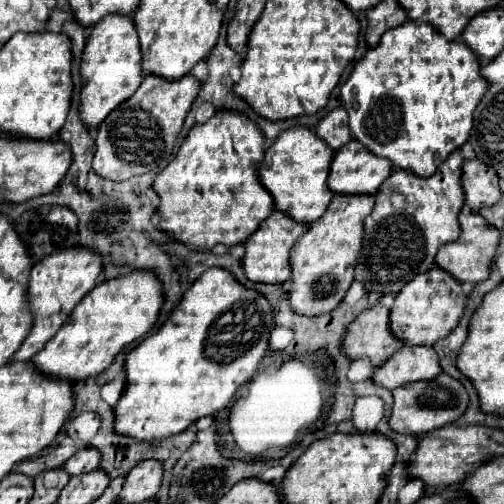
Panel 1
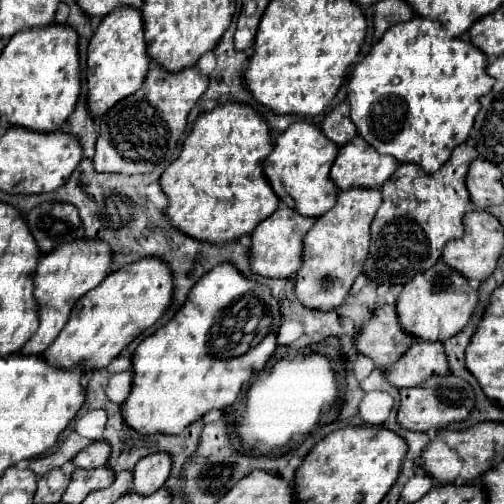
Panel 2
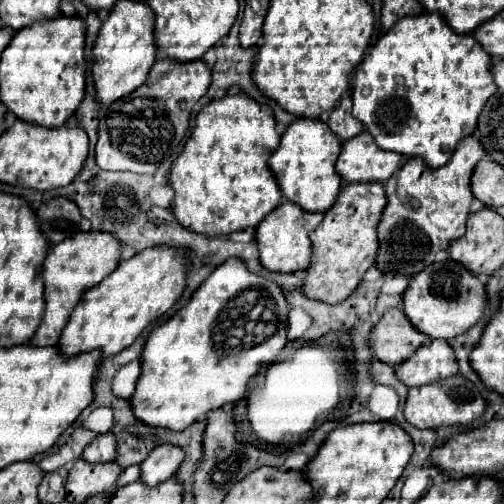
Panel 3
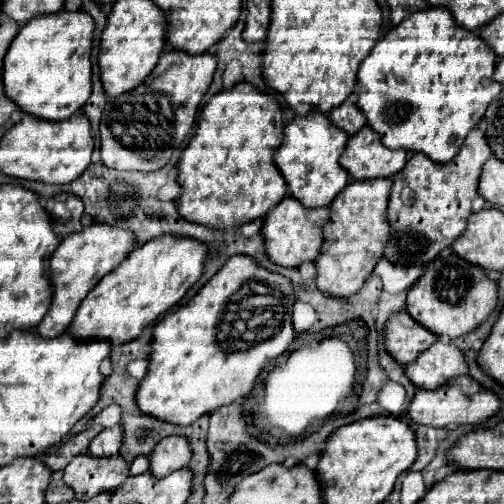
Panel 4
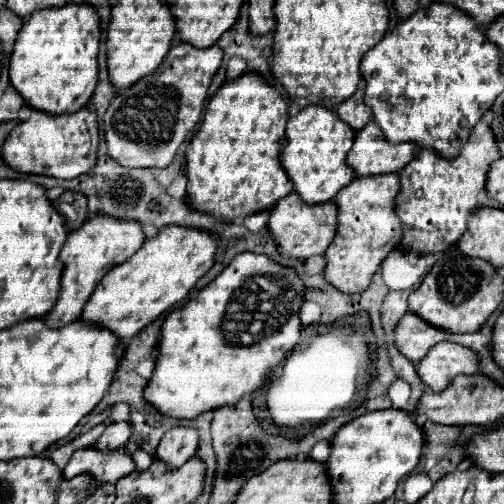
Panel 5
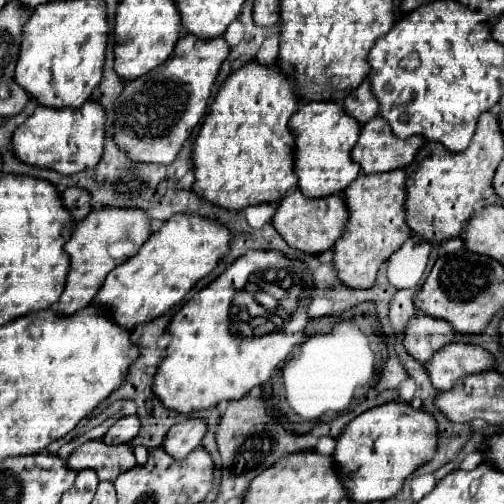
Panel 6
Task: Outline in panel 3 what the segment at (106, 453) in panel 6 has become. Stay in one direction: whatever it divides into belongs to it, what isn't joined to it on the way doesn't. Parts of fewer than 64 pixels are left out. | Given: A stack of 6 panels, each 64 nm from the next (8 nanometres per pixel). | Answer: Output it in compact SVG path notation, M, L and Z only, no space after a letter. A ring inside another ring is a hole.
M76 460L66 478L66 490L70 492L66 498L72 502L86 502L92 494L102 494L116 488L116 482L122 474L120 464L104 462L104 464L88 464L86 460Z

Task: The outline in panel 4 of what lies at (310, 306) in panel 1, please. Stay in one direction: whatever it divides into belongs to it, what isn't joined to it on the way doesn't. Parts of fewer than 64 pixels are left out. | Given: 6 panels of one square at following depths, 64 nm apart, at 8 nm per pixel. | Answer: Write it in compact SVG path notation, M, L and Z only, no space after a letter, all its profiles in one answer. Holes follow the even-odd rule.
M392 178L352 180L332 200L330 224L326 224L326 242L316 258L318 288L326 296L352 296L370 278L374 266L384 256L384 248L392 238L392 224L388 220L388 200Z

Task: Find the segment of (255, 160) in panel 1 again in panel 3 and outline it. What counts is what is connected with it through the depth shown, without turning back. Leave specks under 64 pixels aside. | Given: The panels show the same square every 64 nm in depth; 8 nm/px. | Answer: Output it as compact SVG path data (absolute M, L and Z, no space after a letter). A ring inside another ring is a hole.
M238 92L234 96L228 94L224 98L208 102L196 116L196 126L170 170L172 188L176 192L172 210L178 222L184 224L184 228L206 236L226 236L236 230L258 226L264 216L272 212L282 200L282 190L268 166L268 158L278 148L278 144L280 134L276 130L276 118L272 116L270 106L256 102L244 92Z

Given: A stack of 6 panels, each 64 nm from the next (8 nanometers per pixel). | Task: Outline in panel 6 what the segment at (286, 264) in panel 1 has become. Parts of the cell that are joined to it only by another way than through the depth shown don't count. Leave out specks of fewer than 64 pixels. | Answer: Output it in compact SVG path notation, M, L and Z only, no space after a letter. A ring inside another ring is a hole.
M294 188L278 204L272 224L278 230L278 234L292 248L298 248L302 252L320 254L324 250L330 250L334 246L334 242L342 236L342 230L346 228L346 220L350 216L350 212L344 204L346 202L344 202L342 194L332 194L332 196L324 196L324 198L306 198L300 192L300 188Z

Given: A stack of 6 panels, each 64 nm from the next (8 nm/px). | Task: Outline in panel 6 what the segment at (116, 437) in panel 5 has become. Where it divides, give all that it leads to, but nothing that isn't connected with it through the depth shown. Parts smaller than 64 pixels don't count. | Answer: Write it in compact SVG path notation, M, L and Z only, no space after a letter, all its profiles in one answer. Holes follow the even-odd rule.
M136 414L132 416L124 416L118 418L118 422L106 432L104 442L112 442L112 444L122 444L122 442L130 442L138 432L140 432L140 418Z

